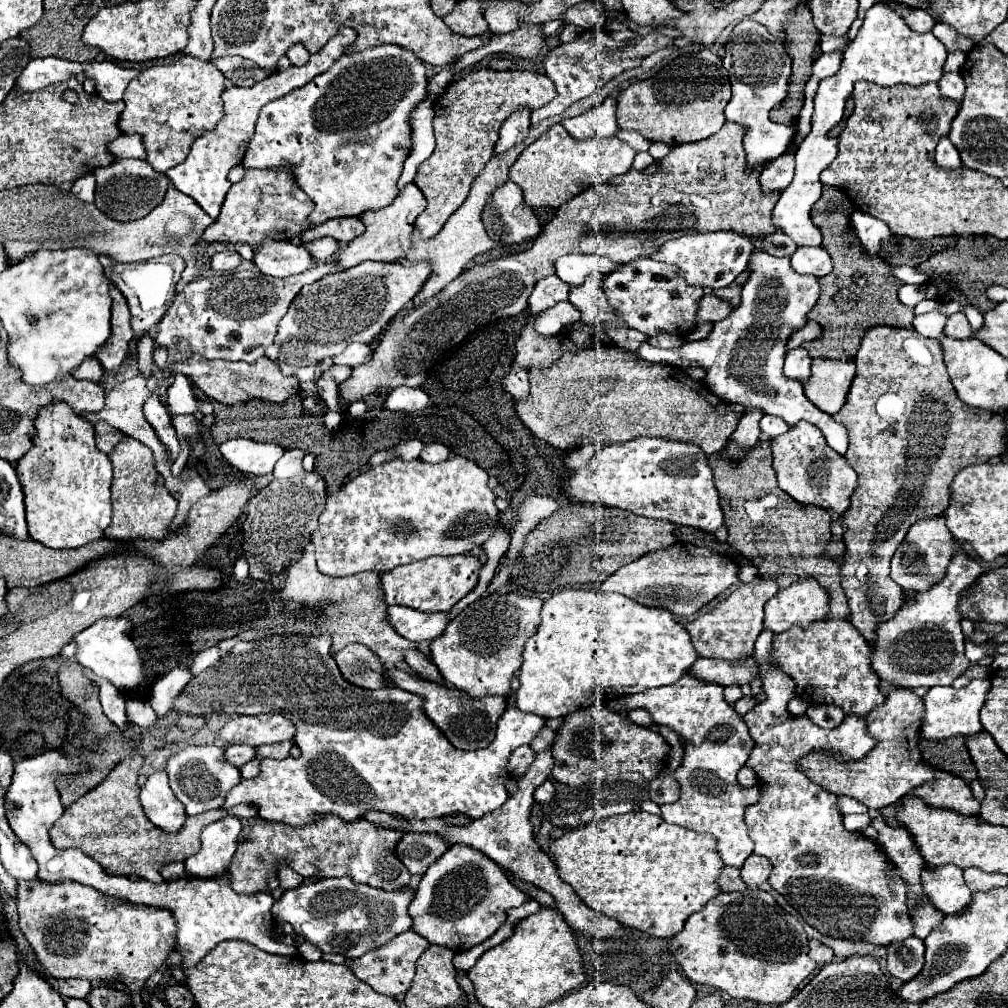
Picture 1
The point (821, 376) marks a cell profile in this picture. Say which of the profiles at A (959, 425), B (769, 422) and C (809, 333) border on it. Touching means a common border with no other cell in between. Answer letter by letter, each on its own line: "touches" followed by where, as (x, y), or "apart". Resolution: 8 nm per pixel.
A: touches (848, 389)
B: apart
C: apart

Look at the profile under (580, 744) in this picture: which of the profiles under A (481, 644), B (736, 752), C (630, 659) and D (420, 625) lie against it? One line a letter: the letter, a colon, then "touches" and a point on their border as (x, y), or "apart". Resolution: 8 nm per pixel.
A: apart
B: touches (614, 709)
C: touches (586, 707)
D: apart

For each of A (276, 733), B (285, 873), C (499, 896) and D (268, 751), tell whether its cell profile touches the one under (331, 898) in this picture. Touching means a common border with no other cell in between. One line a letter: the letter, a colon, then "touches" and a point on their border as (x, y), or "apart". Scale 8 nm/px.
A: apart
B: touches (292, 887)
C: touches (407, 910)
D: apart

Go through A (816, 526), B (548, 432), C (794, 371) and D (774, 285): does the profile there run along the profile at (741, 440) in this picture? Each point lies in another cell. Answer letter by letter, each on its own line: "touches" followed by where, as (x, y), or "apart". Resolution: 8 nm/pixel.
A: touches (744, 453)
B: touches (736, 427)
C: apart
D: touches (756, 407)

